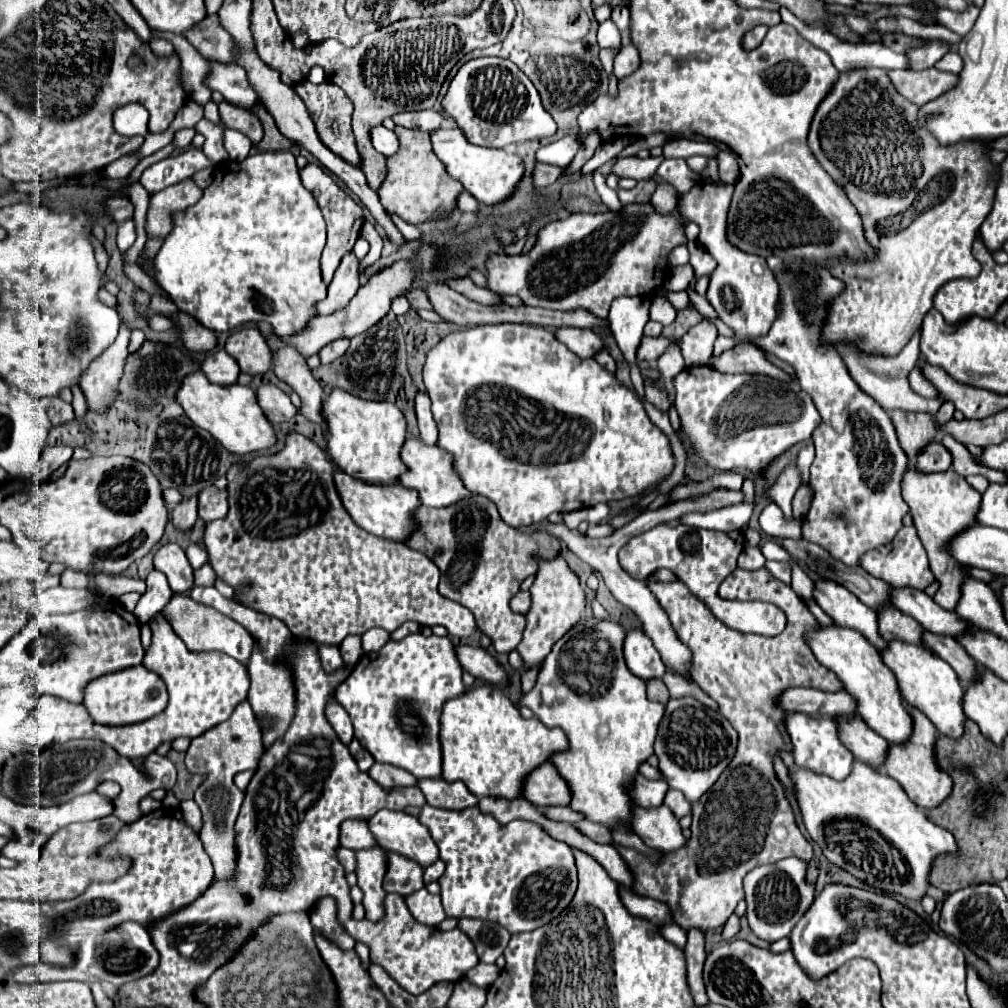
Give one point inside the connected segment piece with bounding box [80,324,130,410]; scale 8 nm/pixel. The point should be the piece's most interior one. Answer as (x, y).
(99, 381)

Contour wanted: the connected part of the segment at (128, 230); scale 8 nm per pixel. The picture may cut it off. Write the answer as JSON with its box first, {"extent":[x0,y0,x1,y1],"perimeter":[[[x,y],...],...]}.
{"extent":[118,220,136,254],"perimeter":[[[128,220],[128,222],[122,222],[120,228],[118,228],[118,248],[120,252],[124,254],[136,240],[136,232],[134,232],[134,222]]]}

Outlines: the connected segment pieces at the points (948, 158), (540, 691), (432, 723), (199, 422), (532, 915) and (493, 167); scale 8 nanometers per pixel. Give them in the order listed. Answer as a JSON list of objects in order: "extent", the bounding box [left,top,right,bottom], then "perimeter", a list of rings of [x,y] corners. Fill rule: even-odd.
[{"extent":[808,68,996,356],"perimeter":[[[868,68],[864,72],[858,70],[858,72],[850,72],[850,74],[840,74],[840,80],[836,82],[834,90],[818,106],[818,112],[816,112],[814,120],[812,120],[810,134],[808,134],[810,150],[816,156],[816,160],[820,162],[820,166],[844,188],[850,202],[858,208],[858,212],[862,216],[862,222],[864,222],[866,238],[878,252],[872,262],[864,262],[864,264],[854,264],[854,262],[848,262],[848,260],[846,262],[836,262],[836,260],[828,262],[828,266],[832,268],[832,274],[836,278],[844,280],[844,284],[846,284],[844,292],[832,302],[828,318],[826,318],[824,338],[830,344],[836,344],[838,340],[846,338],[864,352],[880,354],[880,356],[896,356],[910,342],[914,332],[920,330],[926,312],[932,308],[932,296],[942,284],[946,284],[948,280],[954,280],[954,278],[976,278],[980,274],[980,262],[972,256],[970,250],[972,250],[972,242],[976,238],[976,230],[980,228],[980,224],[984,222],[984,218],[986,218],[986,214],[990,212],[990,206],[992,206],[994,184],[996,184],[994,166],[990,164],[990,160],[986,160],[986,148],[984,148],[984,144],[980,140],[968,140],[968,142],[958,142],[958,144],[952,144],[952,146],[940,146],[924,128],[920,128],[916,124],[916,114],[918,114],[918,106],[914,106],[912,102],[908,102],[906,98],[902,98],[894,90],[892,82],[886,76],[886,70]]]},{"extent":[518,618,666,832],"perimeter":[[[584,618],[578,626],[570,630],[570,634],[562,636],[552,652],[544,658],[540,666],[540,674],[536,686],[518,700],[518,706],[528,706],[544,726],[558,726],[566,732],[570,748],[568,752],[554,754],[552,764],[566,778],[572,790],[570,808],[584,814],[590,822],[602,822],[610,832],[618,826],[626,826],[632,830],[634,818],[634,798],[630,794],[634,786],[634,778],[638,776],[638,768],[654,754],[654,740],[658,732],[658,724],[666,706],[662,702],[650,702],[646,698],[644,680],[636,678],[622,656],[624,628],[614,620],[594,620]]]},{"extent":[336,634,466,778],"perimeter":[[[410,634],[406,638],[402,638],[400,642],[386,642],[384,648],[380,648],[378,652],[368,652],[368,654],[362,654],[362,658],[358,660],[358,664],[352,668],[350,672],[350,678],[346,678],[338,690],[336,690],[336,700],[346,708],[346,712],[350,714],[352,718],[352,724],[354,724],[354,736],[360,740],[360,744],[374,756],[376,762],[388,762],[388,764],[394,764],[394,766],[400,766],[404,770],[408,770],[410,774],[414,774],[416,778],[438,778],[442,774],[442,752],[440,752],[440,712],[442,712],[442,706],[446,700],[450,698],[456,698],[458,694],[464,694],[466,692],[466,686],[462,682],[462,666],[458,662],[458,656],[456,656],[456,650],[450,642],[450,638],[440,638],[440,636],[424,636],[424,634]]]},{"extent":[176,370,278,456],"perimeter":[[[196,370],[190,376],[186,376],[176,400],[182,404],[184,412],[196,426],[208,430],[232,454],[242,456],[250,452],[270,450],[278,442],[276,432],[270,420],[262,414],[262,408],[258,406],[258,398],[252,388],[244,388],[240,384],[222,388],[212,384],[200,370]]]},{"extent":[418,804,578,934],"perimeter":[[[428,804],[422,806],[418,820],[430,830],[432,840],[440,850],[440,858],[446,864],[446,872],[438,880],[446,916],[488,920],[504,926],[510,934],[518,934],[548,924],[572,902],[578,882],[572,850],[564,842],[550,838],[542,826],[536,826],[536,822],[514,820],[502,826],[494,822],[492,816],[482,814],[478,806],[466,810],[442,810]]]},{"extent":[430,116,524,206],"perimeter":[[[445,116],[440,128],[436,132],[432,132],[430,136],[432,136],[434,154],[444,162],[448,174],[452,178],[456,178],[478,202],[482,202],[486,206],[496,206],[496,204],[512,198],[512,194],[516,192],[518,184],[524,178],[524,160],[518,154],[470,144],[466,140],[464,132],[449,116]]]}]

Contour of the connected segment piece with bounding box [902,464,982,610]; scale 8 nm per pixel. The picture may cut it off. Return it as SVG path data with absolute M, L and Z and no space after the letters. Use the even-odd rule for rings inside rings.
M912 464L902 480L902 496L906 504L910 506L914 526L928 552L930 570L934 572L936 580L940 580L940 590L934 594L934 602L940 604L944 610L954 610L960 598L960 588L964 580L968 578L968 566L960 564L948 552L948 542L952 542L958 534L978 524L976 514L978 514L982 496L974 488L970 488L964 476L960 476L952 468L946 472L936 472L936 474L918 474Z

